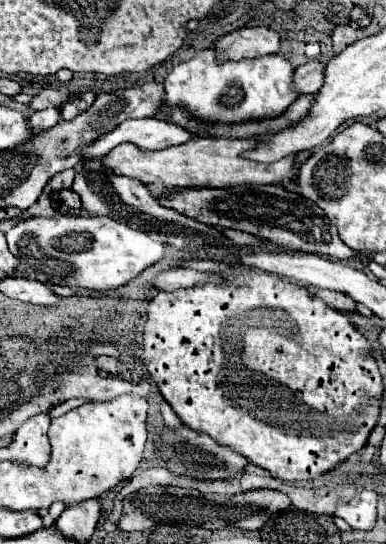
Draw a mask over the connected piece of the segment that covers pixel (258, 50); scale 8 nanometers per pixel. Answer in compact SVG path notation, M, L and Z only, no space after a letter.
M242 28L218 38L212 48L220 62L258 58L276 54L280 48L280 36L270 28Z

